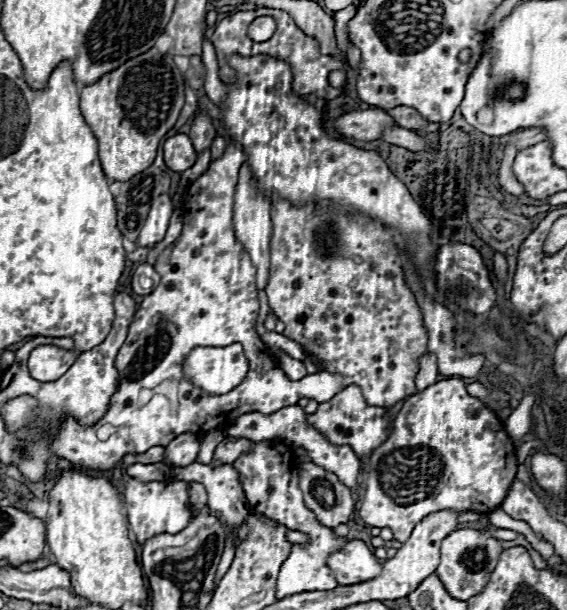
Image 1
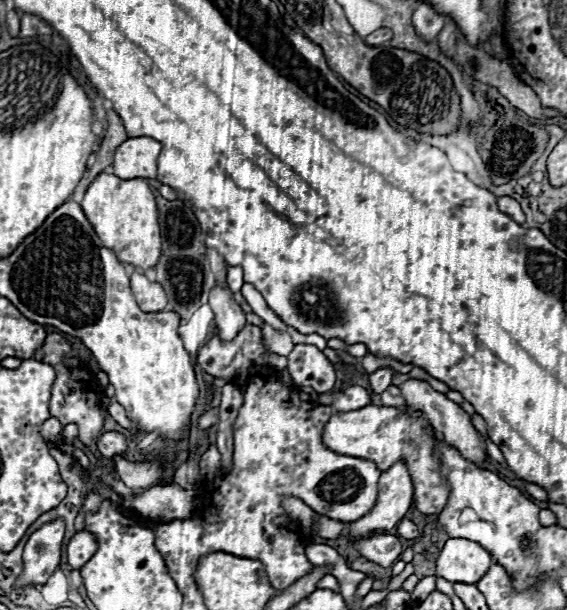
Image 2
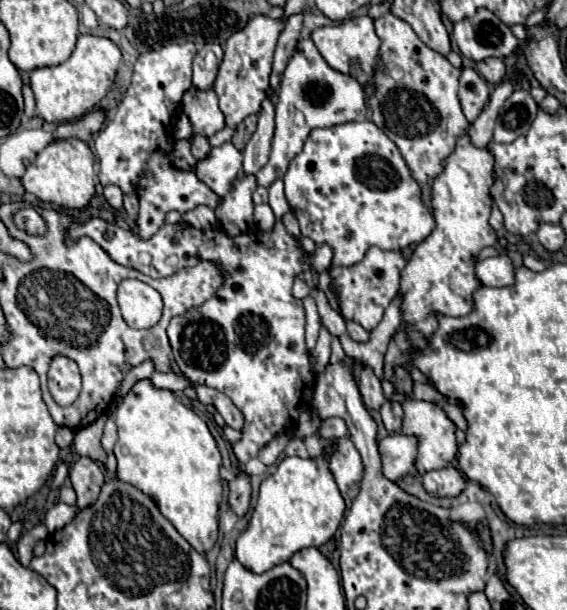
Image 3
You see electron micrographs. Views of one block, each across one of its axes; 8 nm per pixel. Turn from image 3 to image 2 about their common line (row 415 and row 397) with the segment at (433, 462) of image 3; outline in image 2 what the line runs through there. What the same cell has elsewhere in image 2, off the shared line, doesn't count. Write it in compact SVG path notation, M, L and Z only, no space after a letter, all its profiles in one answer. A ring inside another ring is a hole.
M406 380L402 384L402 396L406 400L406 404L414 410L420 410L426 414L430 426L436 430L436 432L442 432L444 434L444 440L448 444L452 444L468 462L474 462L474 464L482 464L486 460L486 450L482 448L482 436L478 434L478 430L472 426L472 420L470 416L452 400L448 400L444 394L436 392L430 384L422 382L422 380Z

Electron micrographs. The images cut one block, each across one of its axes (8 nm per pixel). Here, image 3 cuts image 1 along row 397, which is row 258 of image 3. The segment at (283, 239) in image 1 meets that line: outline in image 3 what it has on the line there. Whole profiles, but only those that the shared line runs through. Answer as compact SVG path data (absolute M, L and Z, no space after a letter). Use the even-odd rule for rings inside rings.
M370 248L360 264L354 266L334 266L328 270L332 278L332 290L338 294L340 316L344 320L358 322L364 330L372 332L388 308L390 300L400 290L400 272L406 268L408 260L400 250L378 250Z

